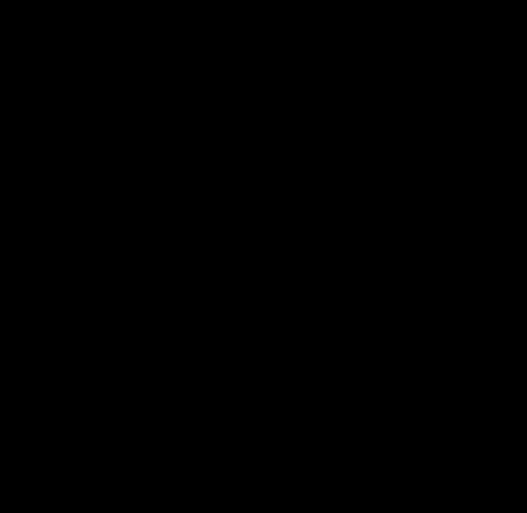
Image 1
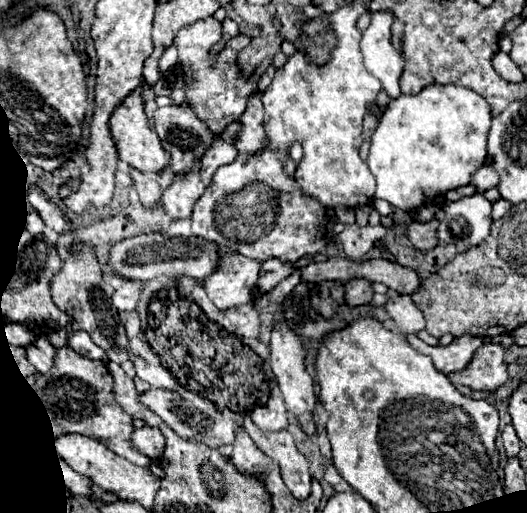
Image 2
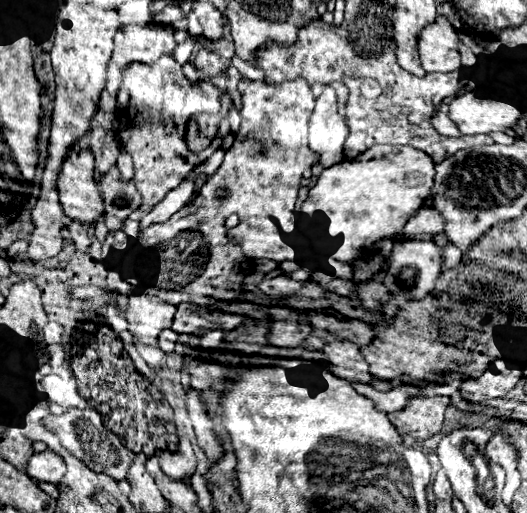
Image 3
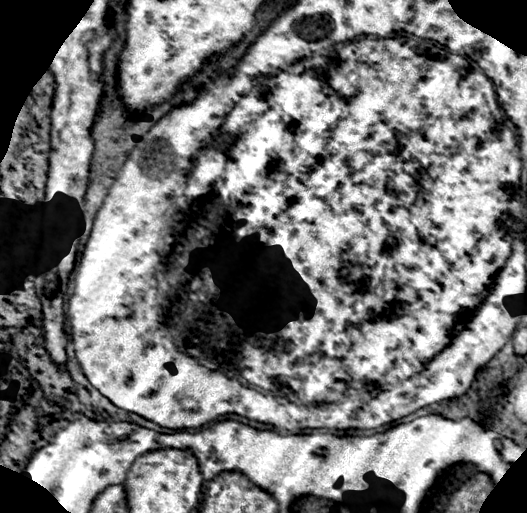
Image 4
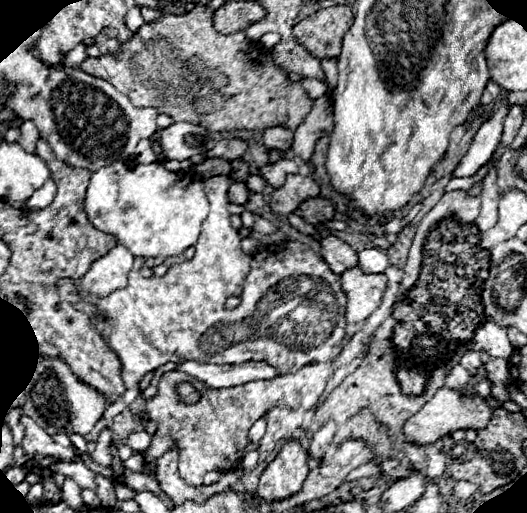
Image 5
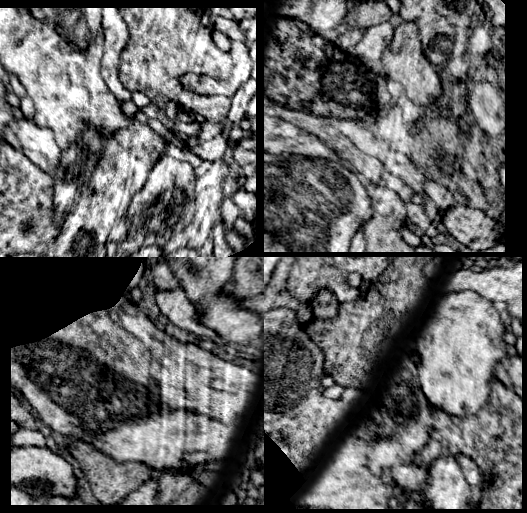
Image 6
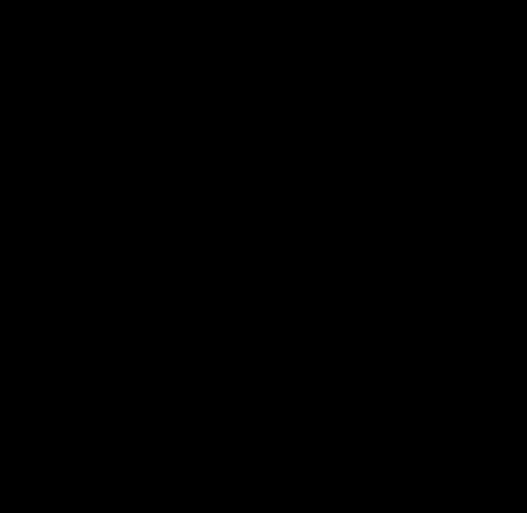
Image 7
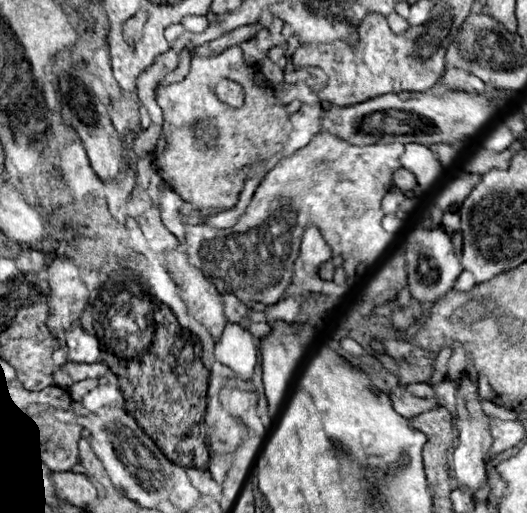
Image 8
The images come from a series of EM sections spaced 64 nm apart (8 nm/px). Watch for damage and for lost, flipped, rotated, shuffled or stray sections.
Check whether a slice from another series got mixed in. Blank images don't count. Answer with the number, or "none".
4

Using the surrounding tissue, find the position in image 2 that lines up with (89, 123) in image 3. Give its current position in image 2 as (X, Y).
(134, 80)

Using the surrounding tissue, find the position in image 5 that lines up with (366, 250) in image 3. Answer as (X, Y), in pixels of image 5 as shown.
(190, 177)

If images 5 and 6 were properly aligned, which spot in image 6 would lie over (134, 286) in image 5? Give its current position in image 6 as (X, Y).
(46, 120)

